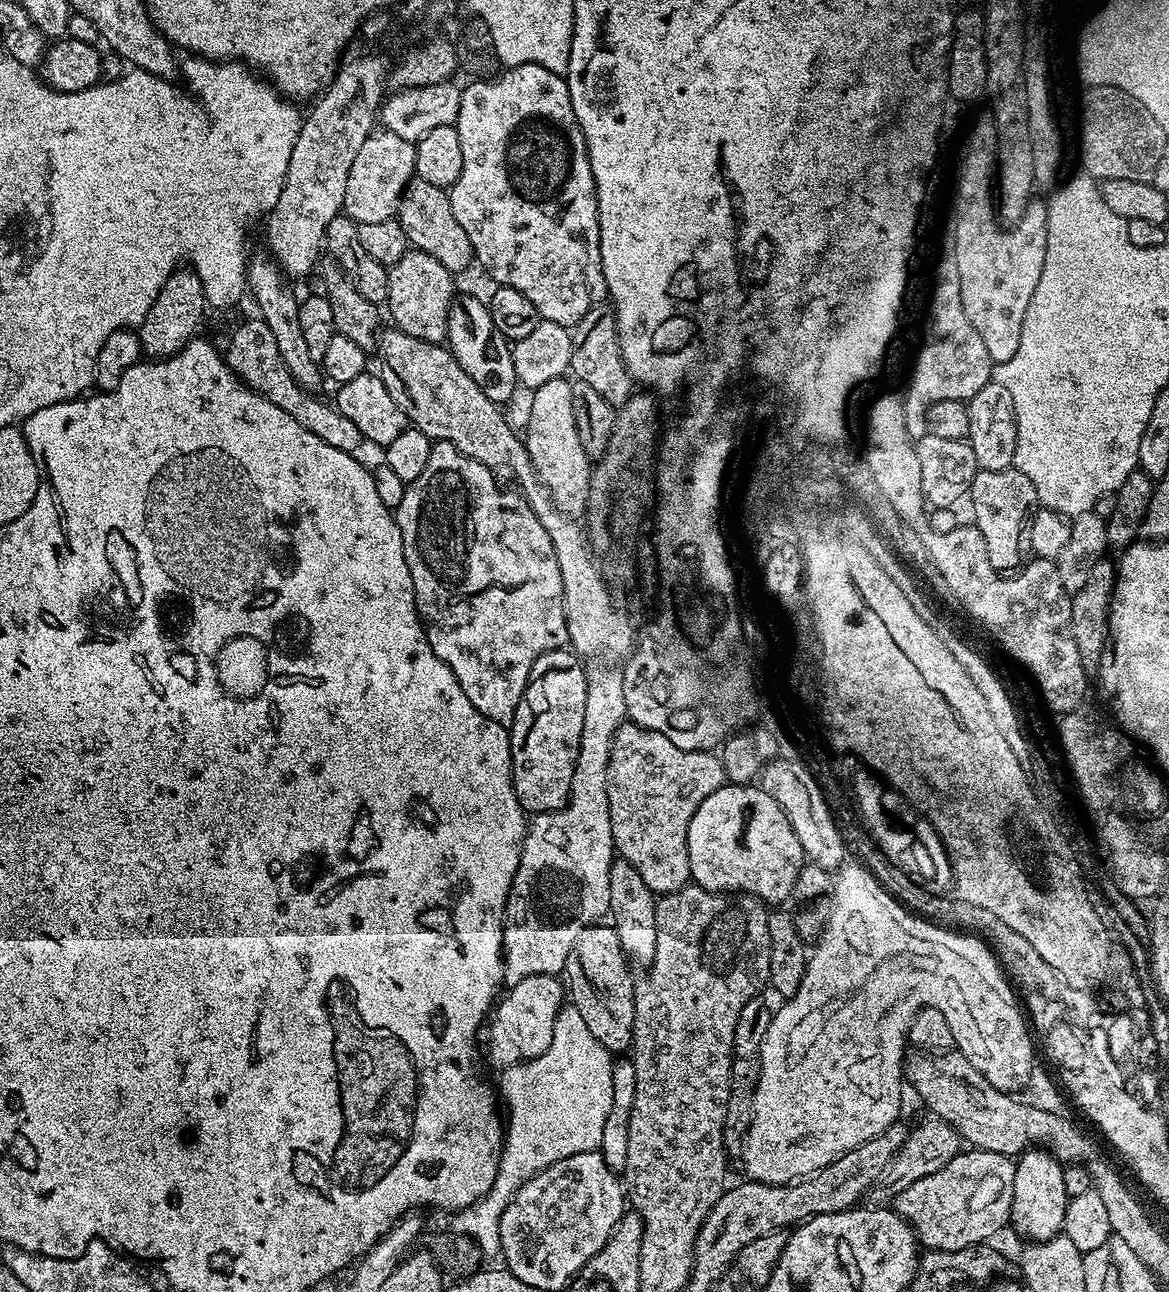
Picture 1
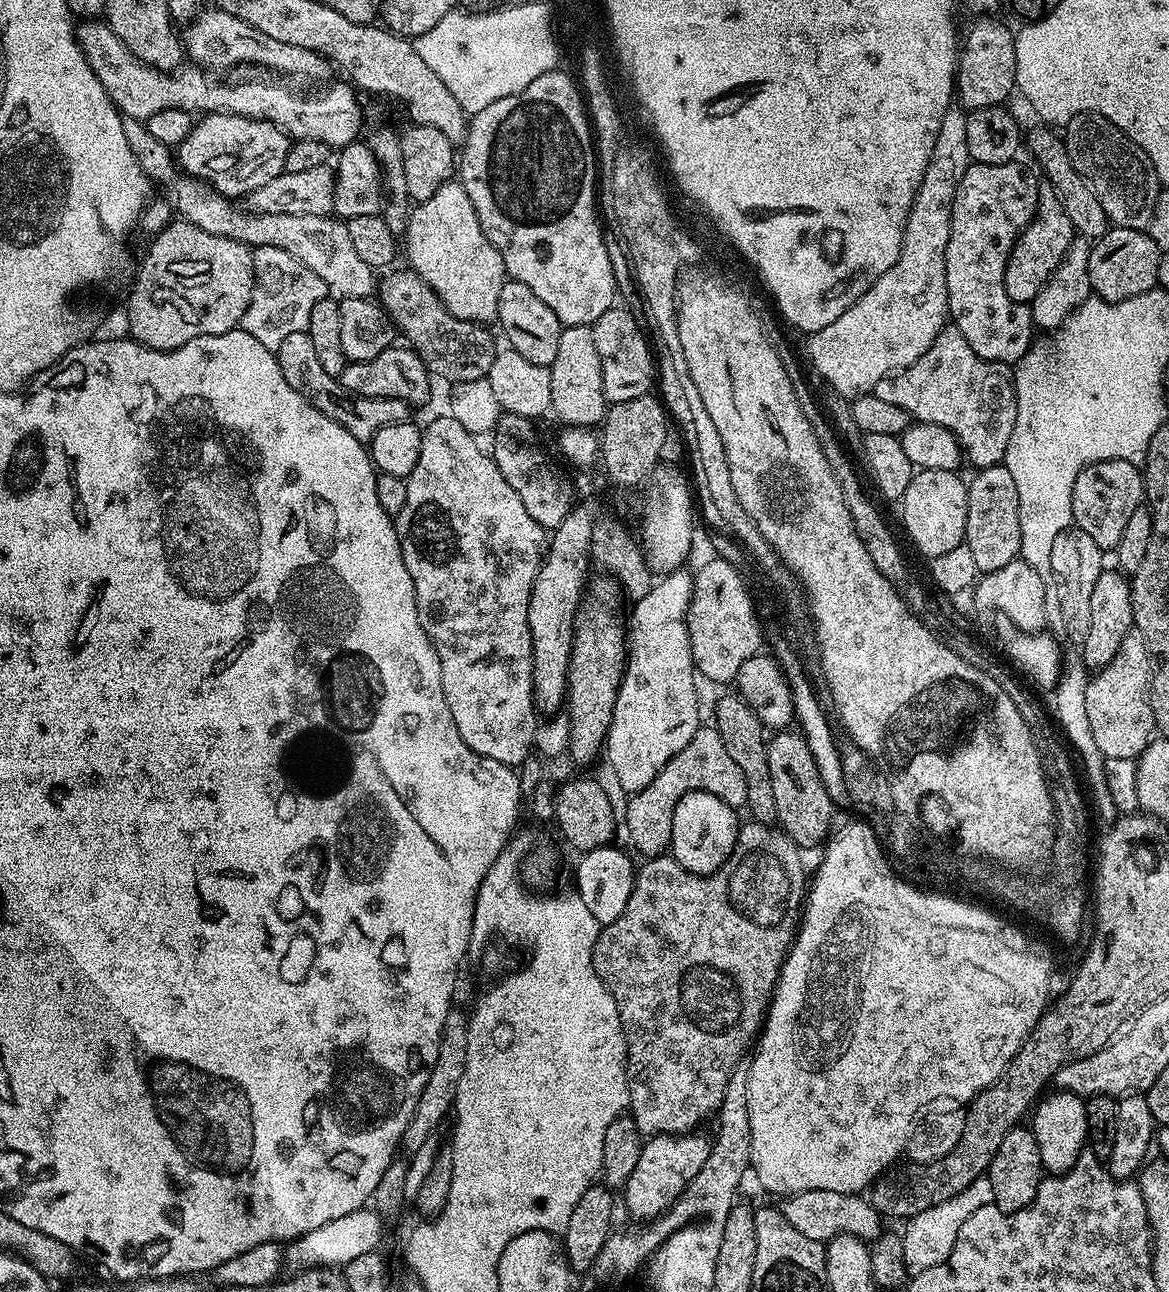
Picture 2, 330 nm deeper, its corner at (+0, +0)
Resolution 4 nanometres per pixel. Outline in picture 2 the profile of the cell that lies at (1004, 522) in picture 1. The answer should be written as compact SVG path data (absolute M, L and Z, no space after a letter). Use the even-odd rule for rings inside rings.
M1003 462L981 468L973 480L967 481L968 505L966 506L966 534L964 543L970 546L974 562L981 574L1002 570L1020 555L1022 526L1018 514L1018 486Z

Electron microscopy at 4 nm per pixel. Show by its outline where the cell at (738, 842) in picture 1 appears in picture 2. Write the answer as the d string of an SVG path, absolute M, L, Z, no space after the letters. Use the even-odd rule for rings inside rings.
M691 792L683 796L678 806L674 806L672 859L695 876L709 876L711 872L719 870L730 858L742 827L741 821L736 821L736 816L737 809L709 792Z

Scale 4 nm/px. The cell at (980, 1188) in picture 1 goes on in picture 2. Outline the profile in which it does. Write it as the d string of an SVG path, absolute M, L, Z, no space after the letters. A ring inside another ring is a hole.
M806 1190L795 1192L793 1196L785 1196L779 1203L778 1211L784 1215L786 1222L790 1222L790 1226L794 1226L798 1234L806 1234L806 1238L827 1242L839 1234L857 1236L862 1241L871 1242L882 1231L880 1213L875 1212L871 1203L860 1194L851 1196L834 1194L834 1190Z

